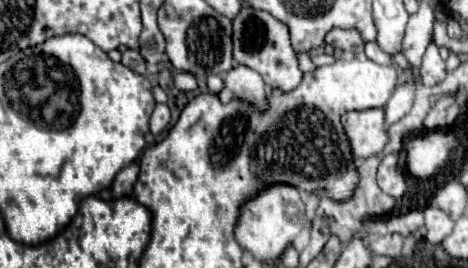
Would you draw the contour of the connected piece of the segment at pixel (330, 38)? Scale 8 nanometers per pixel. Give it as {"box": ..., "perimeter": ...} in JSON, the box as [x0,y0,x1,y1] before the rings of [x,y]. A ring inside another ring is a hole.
{"box":[326,30,364,54],"perimeter":[[[332,30],[326,34],[326,44],[340,48],[344,52],[350,52],[350,54],[362,52],[364,46],[360,46],[360,42],[364,42],[364,40],[358,30]]]}

